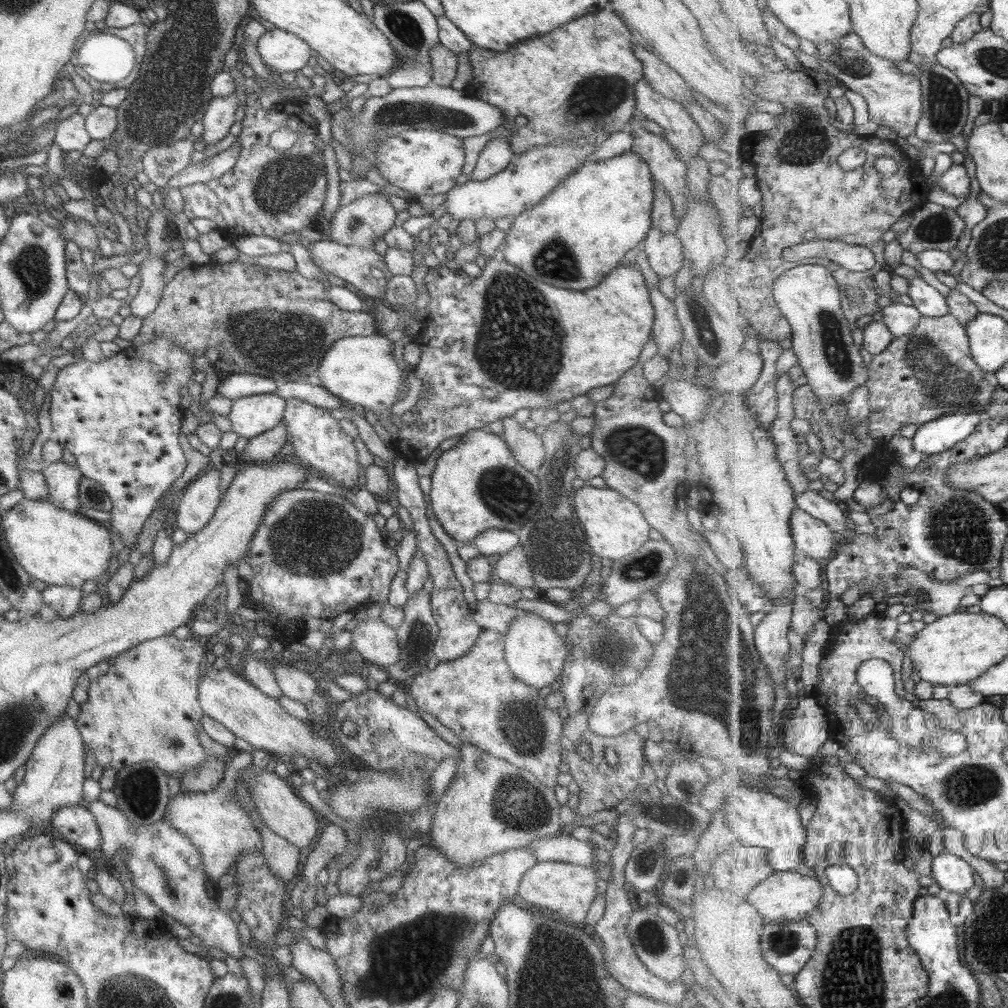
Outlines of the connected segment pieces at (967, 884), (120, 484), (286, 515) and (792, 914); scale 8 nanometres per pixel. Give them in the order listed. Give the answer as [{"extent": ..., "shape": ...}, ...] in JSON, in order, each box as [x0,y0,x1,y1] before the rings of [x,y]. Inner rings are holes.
[{"extent":[931,850,979,897],"shape":[[[945,850],[932,858],[931,868],[933,881],[961,897],[979,883],[977,872],[969,862]]]},{"extent":[49,337,195,548],"shape":[[[166,337],[137,347],[123,348],[114,356],[97,362],[80,359],[57,370],[49,391],[49,417],[60,444],[76,460],[75,468],[82,477],[95,481],[110,498],[109,530],[119,536],[123,546],[135,548],[139,531],[157,500],[186,467],[186,458],[178,438],[183,411],[179,406],[179,388],[186,386],[195,373],[193,361],[183,349],[171,345]]]},{"extent":[244,488,397,646],"shape":[[[303,488],[282,492],[266,506],[262,519],[259,521],[258,527],[255,529],[254,535],[248,544],[246,559],[246,564],[253,572],[248,580],[247,592],[244,593],[246,600],[248,600],[248,606],[252,606],[254,610],[263,610],[263,612],[269,614],[270,622],[265,620],[263,622],[268,622],[268,625],[271,627],[272,638],[273,632],[278,634],[278,636],[289,637],[289,640],[281,640],[283,646],[289,642],[298,641],[298,636],[305,629],[303,622],[305,615],[319,618],[319,620],[329,620],[335,618],[339,612],[356,609],[359,605],[372,602],[385,603],[388,597],[389,583],[392,577],[395,577],[395,573],[397,573],[397,559],[394,549],[389,547],[388,538],[379,533],[379,528],[377,528],[371,516],[359,512],[359,509],[356,509],[348,498],[343,498],[339,495],[321,494],[320,492],[313,492]]]},{"extent":[746,871,825,923],"shape":[[[776,871],[773,876],[758,884],[746,900],[765,918],[766,923],[777,921],[805,921],[811,912],[822,904],[825,885],[814,875],[796,871]]]}]

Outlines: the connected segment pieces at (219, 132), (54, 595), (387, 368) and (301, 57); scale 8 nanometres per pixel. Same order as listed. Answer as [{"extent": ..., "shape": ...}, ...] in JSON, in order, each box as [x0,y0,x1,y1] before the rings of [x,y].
[{"extent":[202,94,237,146],"shape":[[[236,94],[227,97],[211,98],[202,114],[202,141],[206,146],[219,142],[228,135],[229,126],[234,123],[233,113],[237,106]]]},{"extent":[40,586,81,618],"shape":[[[51,586],[40,591],[42,604],[49,606],[59,618],[69,618],[80,610],[81,591],[72,586]]]},{"extent":[316,334,401,414],"shape":[[[383,334],[344,336],[331,344],[316,370],[320,386],[347,406],[367,407],[374,414],[394,404],[401,385],[401,370],[393,360],[392,343]]]},{"extent":[256,29,315,73],"shape":[[[272,29],[265,31],[257,40],[256,51],[268,73],[297,72],[315,58],[308,44],[294,34]]]}]

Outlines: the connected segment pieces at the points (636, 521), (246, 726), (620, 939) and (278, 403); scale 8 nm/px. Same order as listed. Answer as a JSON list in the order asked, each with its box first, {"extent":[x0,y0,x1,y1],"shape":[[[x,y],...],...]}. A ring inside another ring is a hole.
[{"extent":[573,486,650,561],"shape":[[[582,486],[574,490],[573,514],[581,524],[589,550],[599,558],[618,561],[637,550],[647,539],[650,526],[638,506],[610,488]]]},{"extent":[197,667,339,769],"shape":[[[230,667],[209,671],[203,669],[198,680],[197,700],[203,715],[216,720],[235,737],[251,744],[253,749],[264,750],[275,759],[288,763],[293,757],[302,756],[307,762],[327,769],[339,763],[339,756],[330,740],[320,738],[304,720],[289,715],[276,699],[259,692],[244,673],[233,671]]]},{"extent":[593,813,688,1006],"shape":[[[619,813],[614,822],[611,823],[612,839],[615,841],[613,849],[609,852],[611,854],[611,857],[609,857],[611,876],[607,880],[604,893],[605,912],[593,925],[593,936],[595,936],[595,941],[600,946],[607,972],[624,989],[639,996],[647,997],[649,1000],[657,1000],[661,1004],[680,1006],[681,998],[685,996],[688,987],[681,982],[665,982],[653,976],[637,958],[631,941],[628,940],[624,931],[632,912],[629,898],[627,897],[628,887],[624,881],[624,866],[628,861],[629,855],[631,855],[631,849],[633,849],[631,840],[636,829],[631,824],[631,821],[627,814]]]},{"extent":[226,393,285,439],"shape":[[[260,393],[231,401],[226,418],[230,432],[251,439],[275,427],[282,420],[285,400],[275,393]]]}]

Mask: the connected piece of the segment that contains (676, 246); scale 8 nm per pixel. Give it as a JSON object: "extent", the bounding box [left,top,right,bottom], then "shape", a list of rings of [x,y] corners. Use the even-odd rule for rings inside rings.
{"extent":[643,227,684,278],"shape":[[[650,227],[643,241],[643,254],[657,278],[674,276],[684,262],[682,246],[674,233]]]}

